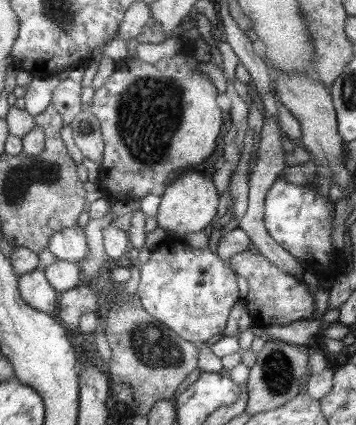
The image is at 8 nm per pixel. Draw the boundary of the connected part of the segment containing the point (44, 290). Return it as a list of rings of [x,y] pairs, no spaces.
[[[37,269],[33,273],[20,276],[20,291],[24,301],[38,311],[47,312],[59,317],[60,297],[57,288],[53,287],[45,269]]]

